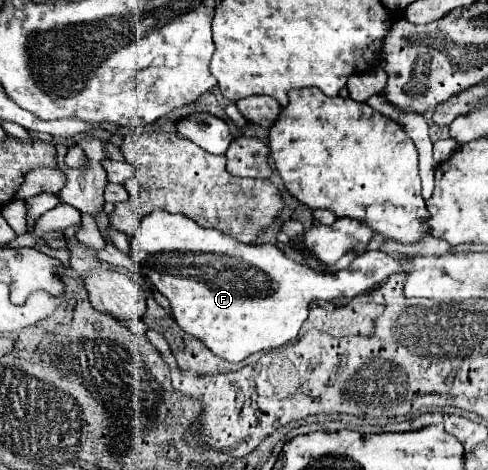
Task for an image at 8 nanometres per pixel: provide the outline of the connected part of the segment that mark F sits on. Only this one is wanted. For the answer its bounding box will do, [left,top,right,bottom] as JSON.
[130,209,400,363]

